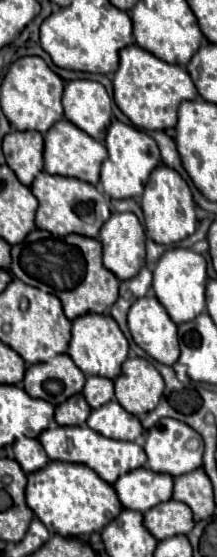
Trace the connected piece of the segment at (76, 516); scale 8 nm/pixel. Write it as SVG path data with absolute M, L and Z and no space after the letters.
M49 461L47 467L27 475L25 501L37 519L47 527L51 535L83 537L87 533L99 533L109 525L123 509L117 493L87 465Z

